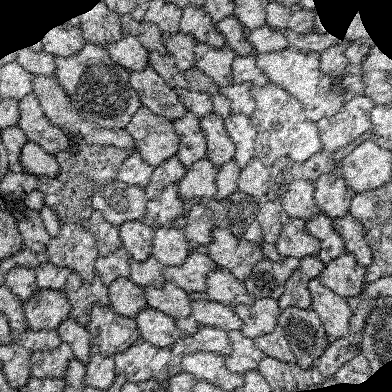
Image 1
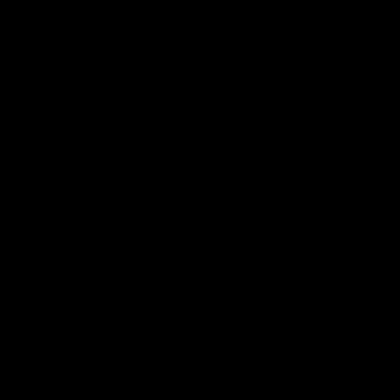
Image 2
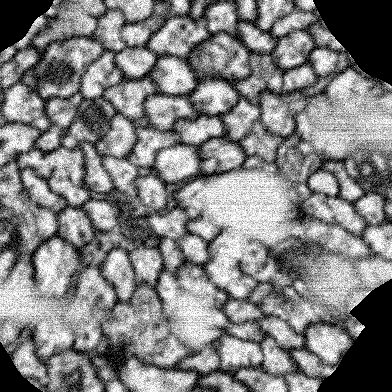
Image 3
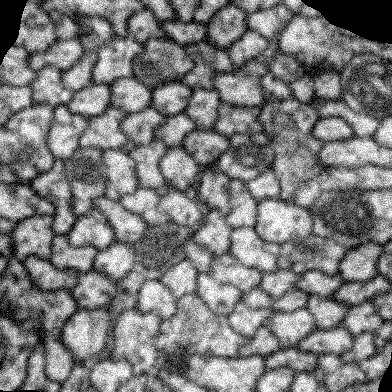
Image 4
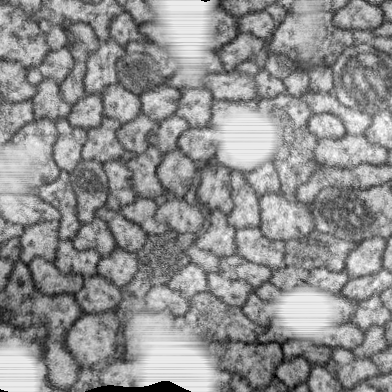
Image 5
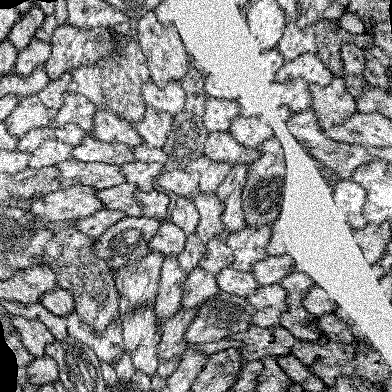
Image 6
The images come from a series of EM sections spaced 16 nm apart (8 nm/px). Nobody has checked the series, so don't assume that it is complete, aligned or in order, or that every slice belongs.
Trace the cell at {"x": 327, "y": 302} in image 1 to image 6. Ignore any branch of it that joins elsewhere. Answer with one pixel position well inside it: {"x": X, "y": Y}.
{"x": 364, "y": 129}

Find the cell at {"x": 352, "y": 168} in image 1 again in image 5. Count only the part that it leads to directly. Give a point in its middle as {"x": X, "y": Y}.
{"x": 91, "y": 339}

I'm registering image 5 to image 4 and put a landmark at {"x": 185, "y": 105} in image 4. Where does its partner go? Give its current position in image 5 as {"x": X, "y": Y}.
{"x": 174, "y": 107}

